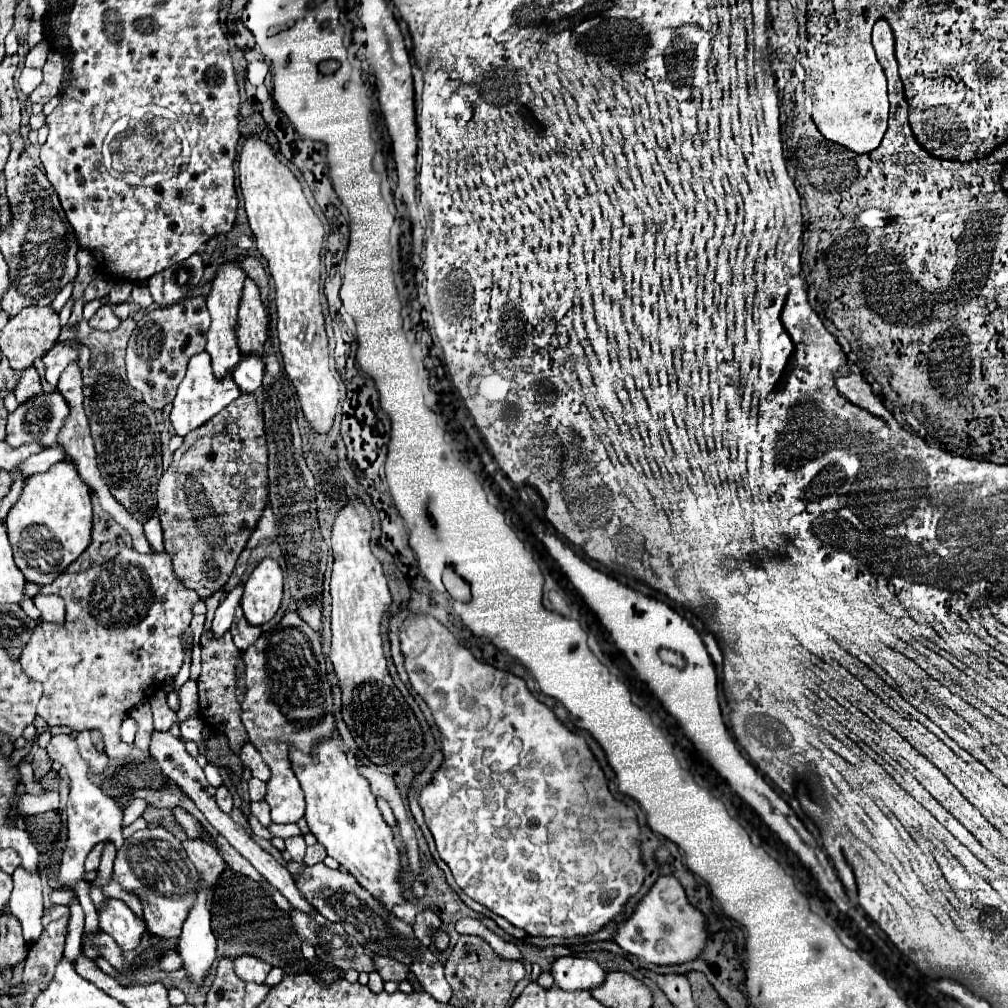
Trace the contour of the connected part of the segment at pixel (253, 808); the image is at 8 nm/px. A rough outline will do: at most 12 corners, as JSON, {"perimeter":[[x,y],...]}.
{"perimeter":[[266,801],[250,803],[250,813],[268,827],[270,809]]}

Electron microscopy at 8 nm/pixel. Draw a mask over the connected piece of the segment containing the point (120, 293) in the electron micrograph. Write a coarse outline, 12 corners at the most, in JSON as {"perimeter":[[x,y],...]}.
{"perimeter":[[116,285],[110,291],[110,303],[124,303],[132,285]]}

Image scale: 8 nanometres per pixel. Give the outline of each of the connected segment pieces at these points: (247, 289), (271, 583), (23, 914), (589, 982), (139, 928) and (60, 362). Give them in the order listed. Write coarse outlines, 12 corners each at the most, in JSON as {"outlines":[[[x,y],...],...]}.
{"outlines":[[[244,281],[236,331],[242,351],[264,357],[268,311]],[[274,559],[260,561],[244,585],[250,625],[268,623],[282,603]],[[18,867],[10,911],[26,943],[42,935],[40,873]],[[560,957],[554,983],[564,991],[592,991],[606,971],[592,959]],[[108,899],[98,911],[100,929],[122,951],[138,947],[146,923]],[[56,343],[42,357],[46,381],[56,387],[66,365],[78,359],[76,349]]]}

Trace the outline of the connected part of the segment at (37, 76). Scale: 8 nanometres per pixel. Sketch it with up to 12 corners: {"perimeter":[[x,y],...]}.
{"perimeter":[[24,67],[20,89],[30,95],[42,83],[42,69]]}

